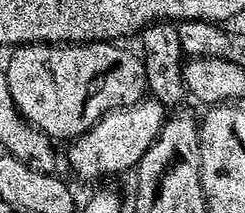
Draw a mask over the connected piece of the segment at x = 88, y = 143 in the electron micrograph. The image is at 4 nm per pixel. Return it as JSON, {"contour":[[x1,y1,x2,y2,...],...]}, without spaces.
{"contour":[[139,99,129,107,105,113,87,133,69,142,66,161,70,169,82,181,94,181,97,177,110,177,113,173,129,174,139,159,152,147,164,124,164,106,155,99]]}

